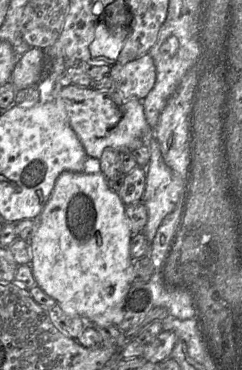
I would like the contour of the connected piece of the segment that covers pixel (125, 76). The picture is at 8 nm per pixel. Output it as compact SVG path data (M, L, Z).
M149 53L125 64L113 65L109 75L114 81L114 89L127 97L143 100L154 87L156 81L156 68Z

